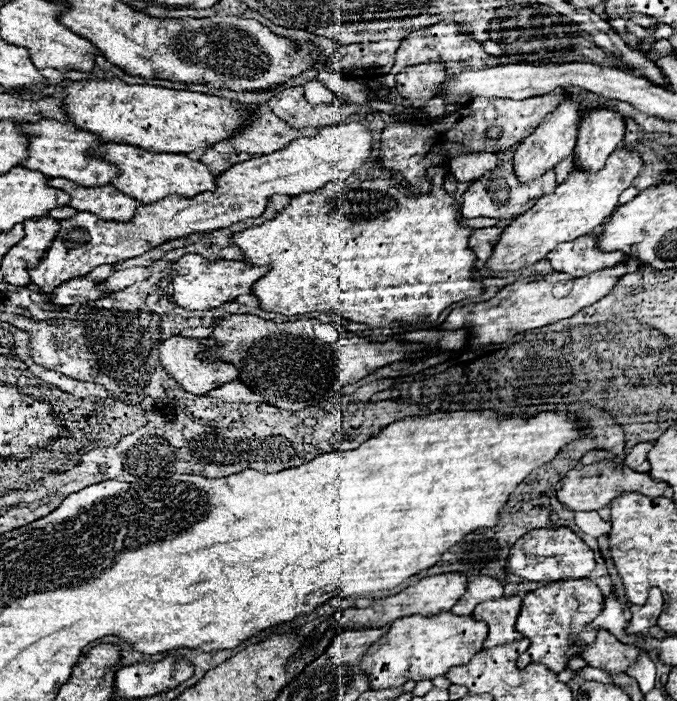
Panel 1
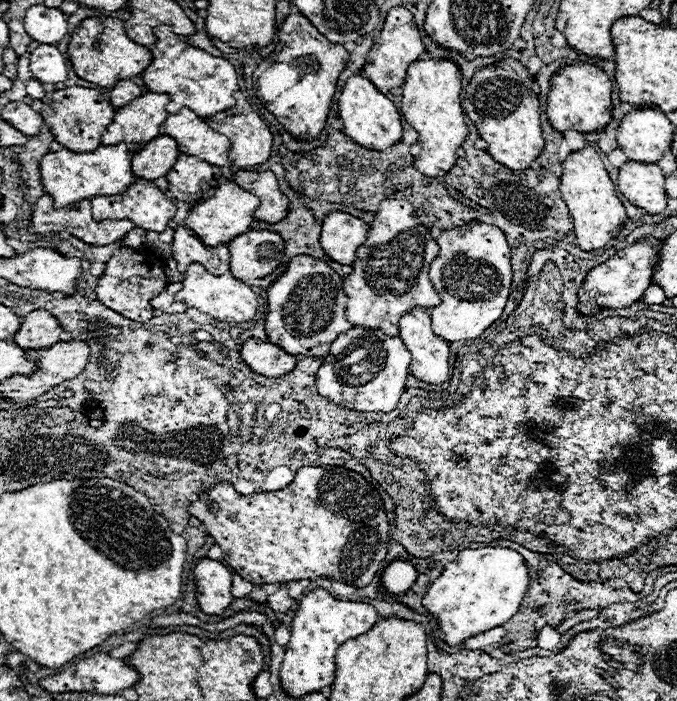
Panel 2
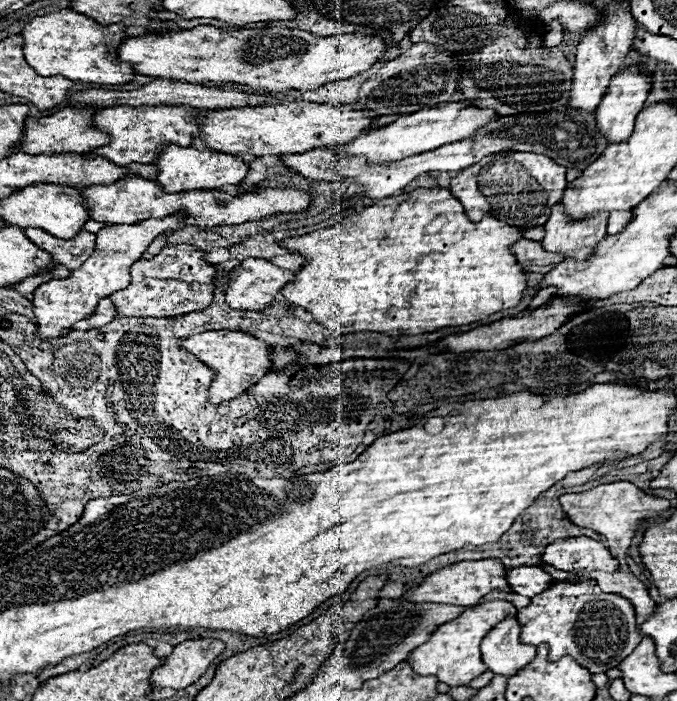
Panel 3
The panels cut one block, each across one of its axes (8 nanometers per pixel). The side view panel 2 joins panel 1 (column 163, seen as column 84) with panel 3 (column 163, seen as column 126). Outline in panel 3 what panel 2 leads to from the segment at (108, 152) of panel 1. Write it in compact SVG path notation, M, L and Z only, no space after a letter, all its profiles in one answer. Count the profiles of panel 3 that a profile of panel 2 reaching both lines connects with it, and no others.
M166 146L160 150L156 156L158 166L158 178L156 182L166 190L166 192L188 192L188 190L220 190L224 186L238 186L244 176L248 174L248 162L244 162L238 156L224 154L224 152L214 152L208 148L182 148L182 146Z

